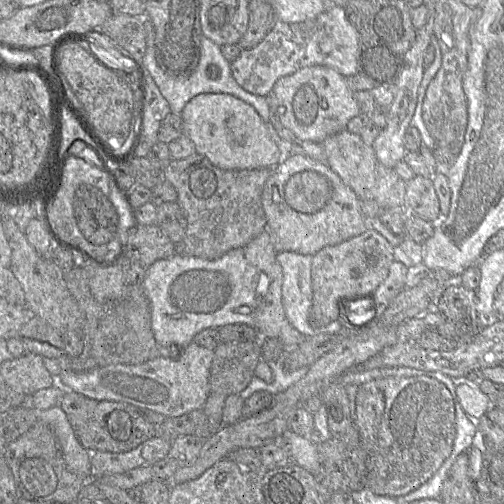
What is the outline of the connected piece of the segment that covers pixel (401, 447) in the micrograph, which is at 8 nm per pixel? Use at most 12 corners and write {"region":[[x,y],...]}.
{"region":[[435,378],[358,386],[365,487],[405,496],[451,454]]}

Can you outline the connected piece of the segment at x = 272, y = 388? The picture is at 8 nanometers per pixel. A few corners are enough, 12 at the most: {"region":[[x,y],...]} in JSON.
{"region":[[280,359],[267,363],[273,380],[254,375],[239,394],[244,400],[257,391],[282,393],[303,378],[309,368],[289,369]]}

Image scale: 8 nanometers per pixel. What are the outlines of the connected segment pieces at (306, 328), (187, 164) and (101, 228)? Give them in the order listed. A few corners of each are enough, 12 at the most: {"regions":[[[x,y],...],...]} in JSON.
{"regions":[[[281,251],[286,317],[308,336],[344,330],[336,320],[309,323],[313,255]],[[197,153],[163,179],[187,219],[175,255],[214,260],[265,230],[271,169]],[[79,185],[73,208],[91,244],[117,237],[117,211],[100,189]]]}

